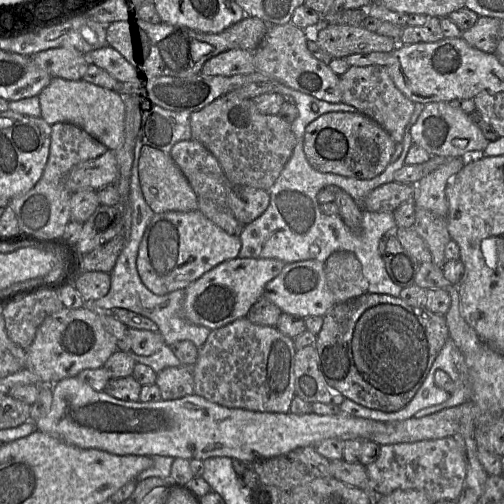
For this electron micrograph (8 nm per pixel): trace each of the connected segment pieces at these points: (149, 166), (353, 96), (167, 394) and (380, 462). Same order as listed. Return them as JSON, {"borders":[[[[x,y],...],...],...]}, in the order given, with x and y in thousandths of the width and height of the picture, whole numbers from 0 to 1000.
{"borders":[[[[284,290],[274,321],[274,347],[288,399],[308,425],[395,417],[389,383],[337,306],[300,290]]],[[[758,129],[694,131],[673,151],[679,202],[696,208],[750,244],[786,284],[796,284],[804,256],[821,222],[823,204],[782,167],[770,135]]],[[[331,728],[312,740],[308,762],[321,794],[347,794],[387,780],[379,728]]],[[[901,867],[758,883],[748,913],[726,929],[734,978],[748,984],[821,970],[841,976],[859,996],[907,994],[923,972],[925,921]]]]}

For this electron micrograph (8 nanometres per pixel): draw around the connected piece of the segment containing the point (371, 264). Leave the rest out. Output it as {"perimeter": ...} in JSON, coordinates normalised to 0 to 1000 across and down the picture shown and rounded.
{"perimeter":[[[593,290],[532,379],[536,403],[510,435],[484,446],[474,472],[476,512],[544,512],[565,524],[603,516],[631,516],[645,522],[653,508],[673,498],[700,500],[718,526],[730,558],[730,581],[768,583],[792,589],[798,571],[772,550],[764,522],[752,502],[756,474],[784,466],[790,454],[778,421],[718,421],[712,460],[696,456],[673,425],[645,427],[629,397],[633,367],[621,369],[607,357],[617,329]]]}

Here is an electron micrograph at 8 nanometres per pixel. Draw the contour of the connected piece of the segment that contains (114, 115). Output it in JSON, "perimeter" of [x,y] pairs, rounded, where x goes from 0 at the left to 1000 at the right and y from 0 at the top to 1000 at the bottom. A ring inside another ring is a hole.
{"perimeter":[[[103,153],[97,169],[75,188],[81,234],[97,248],[139,244],[188,274],[214,298],[230,300],[246,264],[248,212],[240,188],[188,167],[159,159]]]}

